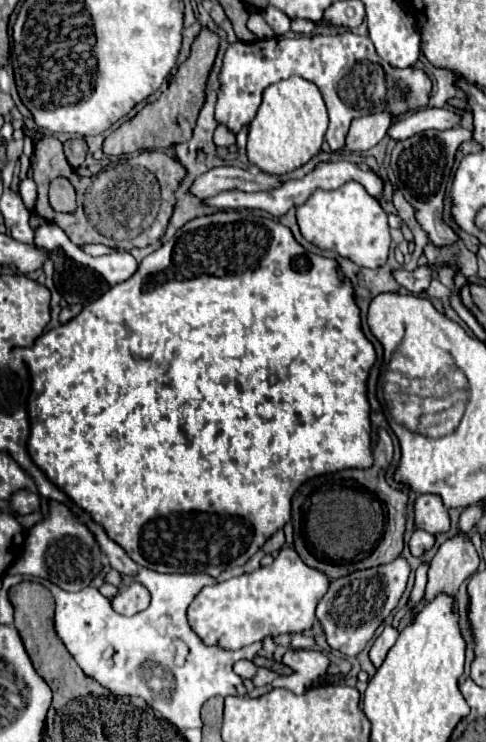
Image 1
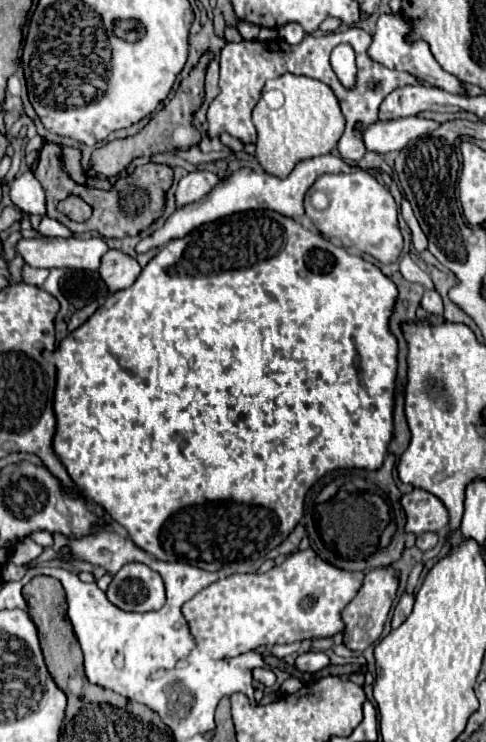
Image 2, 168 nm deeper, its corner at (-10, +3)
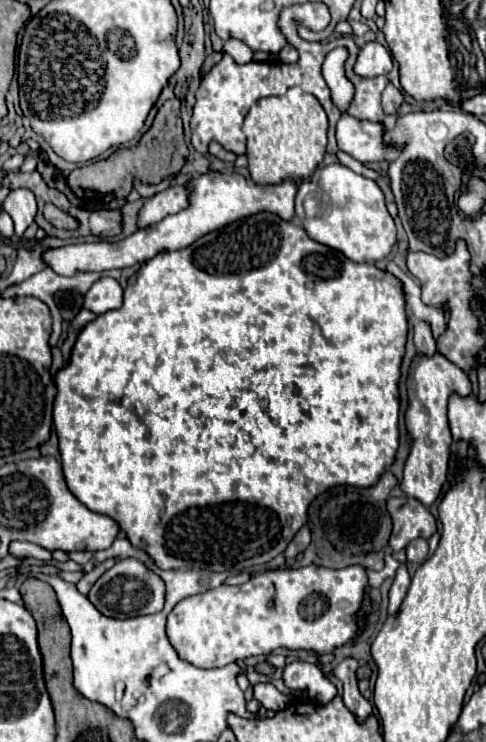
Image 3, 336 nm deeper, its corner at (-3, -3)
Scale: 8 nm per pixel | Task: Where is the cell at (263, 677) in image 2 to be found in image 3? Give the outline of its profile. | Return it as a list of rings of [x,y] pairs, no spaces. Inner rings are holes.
[[[271,682],[257,684],[255,686],[255,698],[261,702],[263,708],[273,710],[273,712],[279,712],[279,710],[283,710],[283,706],[289,704],[289,696],[281,694]]]

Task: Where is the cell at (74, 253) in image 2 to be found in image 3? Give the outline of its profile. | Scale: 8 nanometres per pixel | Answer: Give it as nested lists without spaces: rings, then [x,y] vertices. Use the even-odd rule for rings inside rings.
[[[207,172],[197,178],[191,178],[185,188],[189,190],[189,206],[173,216],[163,218],[161,222],[137,230],[129,238],[119,242],[95,242],[95,244],[73,244],[65,248],[53,248],[45,254],[45,262],[63,276],[71,276],[77,270],[85,272],[105,272],[113,268],[129,268],[135,264],[143,264],[157,256],[163,250],[181,250],[191,246],[191,242],[199,240],[203,234],[211,230],[219,230],[239,218],[247,218],[257,212],[273,212],[283,220],[293,218],[293,200],[297,194],[297,184],[285,180],[277,186],[259,186],[255,182],[247,182],[241,174],[223,174],[223,172]]]

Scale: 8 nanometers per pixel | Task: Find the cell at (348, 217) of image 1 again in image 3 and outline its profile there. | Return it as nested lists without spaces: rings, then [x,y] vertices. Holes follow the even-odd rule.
[[[331,164],[317,168],[309,182],[299,186],[295,214],[301,218],[307,234],[339,252],[343,252],[353,262],[375,262],[385,258],[395,246],[395,224],[385,206],[385,196],[379,184],[371,178],[365,178],[341,164]],[[321,190],[329,196],[329,214],[325,218],[307,218],[303,212],[303,200],[307,194]]]

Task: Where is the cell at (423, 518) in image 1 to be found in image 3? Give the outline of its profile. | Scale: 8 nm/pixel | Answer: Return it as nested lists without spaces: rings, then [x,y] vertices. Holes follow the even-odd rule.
[[[389,498],[387,510],[393,520],[393,534],[389,540],[393,552],[403,550],[415,538],[429,538],[437,530],[433,514],[415,498]]]

